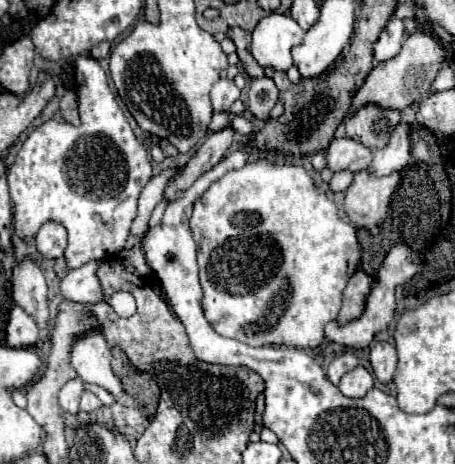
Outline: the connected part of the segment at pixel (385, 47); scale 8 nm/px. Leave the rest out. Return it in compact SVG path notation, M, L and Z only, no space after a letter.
M391 19L375 41L375 59L387 61L401 51L401 43L405 37L405 25L397 19Z

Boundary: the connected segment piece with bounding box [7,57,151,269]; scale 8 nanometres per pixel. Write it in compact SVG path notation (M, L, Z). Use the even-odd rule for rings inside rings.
M79 57L75 65L79 83L79 115L81 125L45 121L21 145L15 161L7 167L7 185L11 193L15 234L24 239L34 237L48 221L59 221L68 232L65 261L69 269L77 269L91 259L109 259L123 249L133 217L137 215L137 199L151 177L149 153L131 131L115 96L109 91L105 71L93 57Z

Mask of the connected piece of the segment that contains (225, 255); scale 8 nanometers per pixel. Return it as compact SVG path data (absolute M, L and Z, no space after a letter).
M259 159L248 163L239 171L227 173L221 181L211 184L211 187L203 193L201 199L197 199L193 207L193 217L191 217L191 229L195 235L197 243L197 261L199 261L199 277L203 285L203 309L215 331L219 331L223 337L239 339L247 345L287 345L287 347L299 347L299 349L315 349L325 341L323 329L329 321L337 319L337 313L341 309L341 299L343 299L343 289L349 281L349 277L359 269L361 261L361 249L357 243L357 233L355 229L343 221L337 215L337 207L333 199L327 193L321 193L315 187L315 181L309 177L309 173L299 167L299 165L277 165L269 163L267 159Z

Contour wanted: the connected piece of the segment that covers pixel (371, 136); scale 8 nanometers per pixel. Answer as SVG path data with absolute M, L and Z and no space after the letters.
M367 105L345 119L347 137L363 143L369 149L381 149L389 143L389 137L399 121L397 111Z

